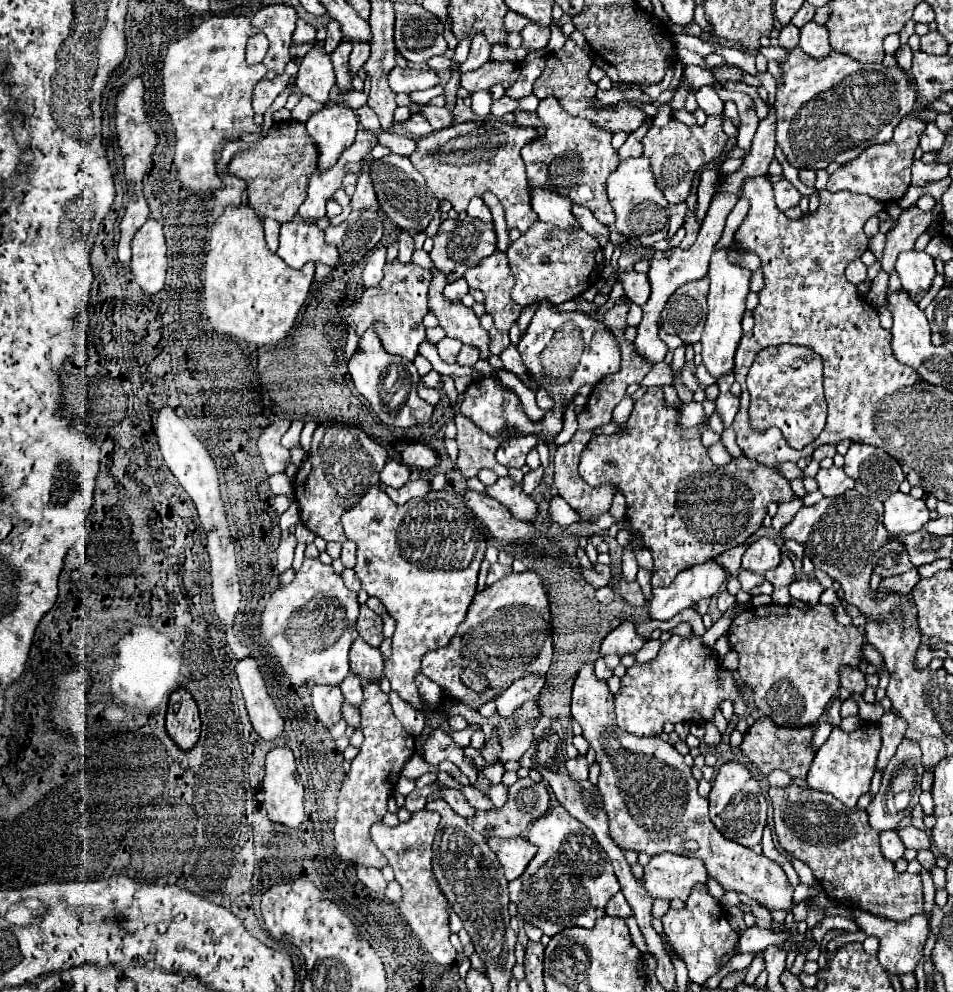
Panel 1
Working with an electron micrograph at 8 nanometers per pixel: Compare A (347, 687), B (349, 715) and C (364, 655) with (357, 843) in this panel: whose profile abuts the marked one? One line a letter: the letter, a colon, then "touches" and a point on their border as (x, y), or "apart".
A: touches (362, 693)
B: touches (360, 716)
C: touches (371, 680)

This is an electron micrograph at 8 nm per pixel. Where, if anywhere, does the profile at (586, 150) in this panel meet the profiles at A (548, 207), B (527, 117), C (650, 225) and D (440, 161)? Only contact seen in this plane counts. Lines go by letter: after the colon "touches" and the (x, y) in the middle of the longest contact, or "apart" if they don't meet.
A: touches (553, 191)
B: touches (543, 123)
C: touches (608, 197)
D: touches (523, 162)

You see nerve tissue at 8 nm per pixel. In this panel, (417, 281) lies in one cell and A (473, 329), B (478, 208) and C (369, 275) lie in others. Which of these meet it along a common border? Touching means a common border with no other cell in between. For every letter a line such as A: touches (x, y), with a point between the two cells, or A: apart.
A: touches (428, 291)
B: apart
C: touches (379, 282)

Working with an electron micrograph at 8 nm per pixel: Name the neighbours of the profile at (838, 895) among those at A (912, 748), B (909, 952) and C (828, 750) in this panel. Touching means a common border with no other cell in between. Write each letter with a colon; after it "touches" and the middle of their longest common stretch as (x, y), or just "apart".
A: touches (869, 822)
B: touches (884, 917)
C: touches (831, 795)

